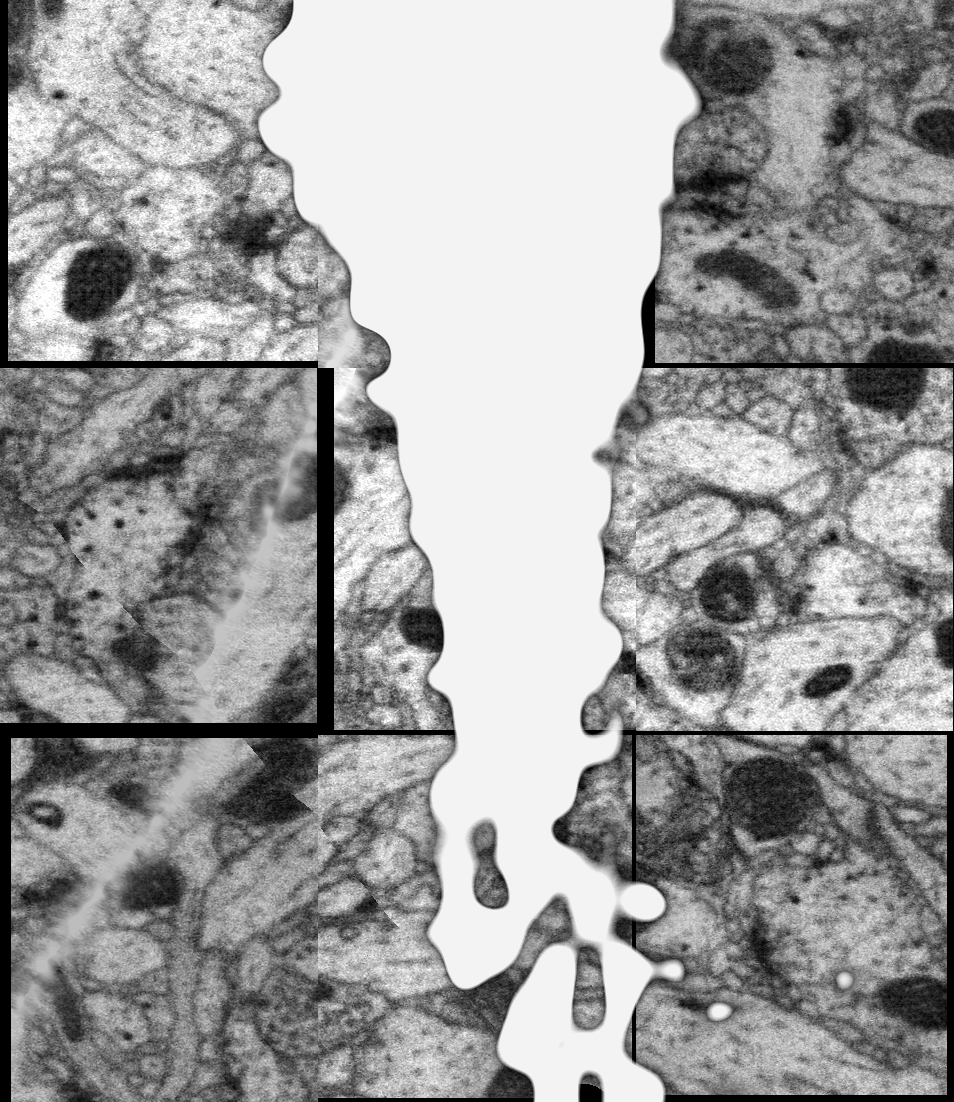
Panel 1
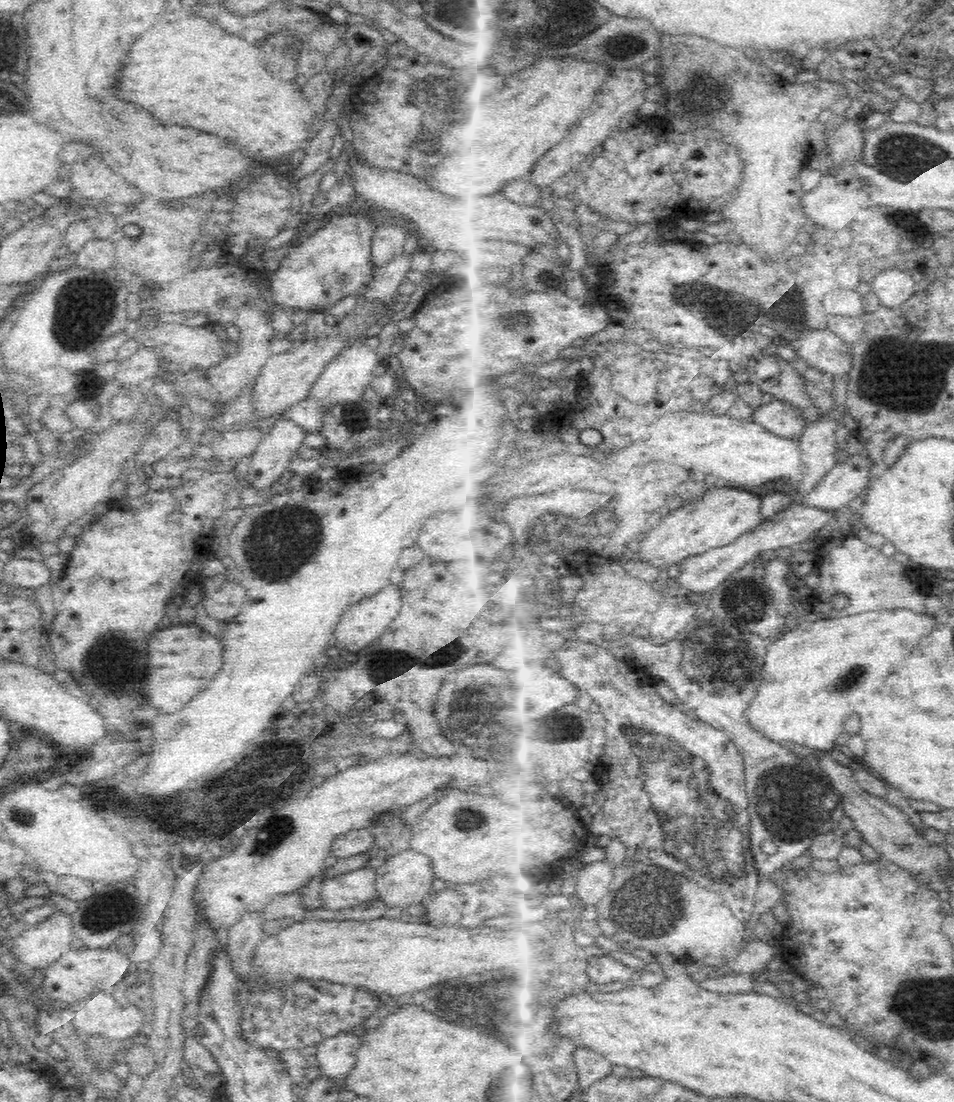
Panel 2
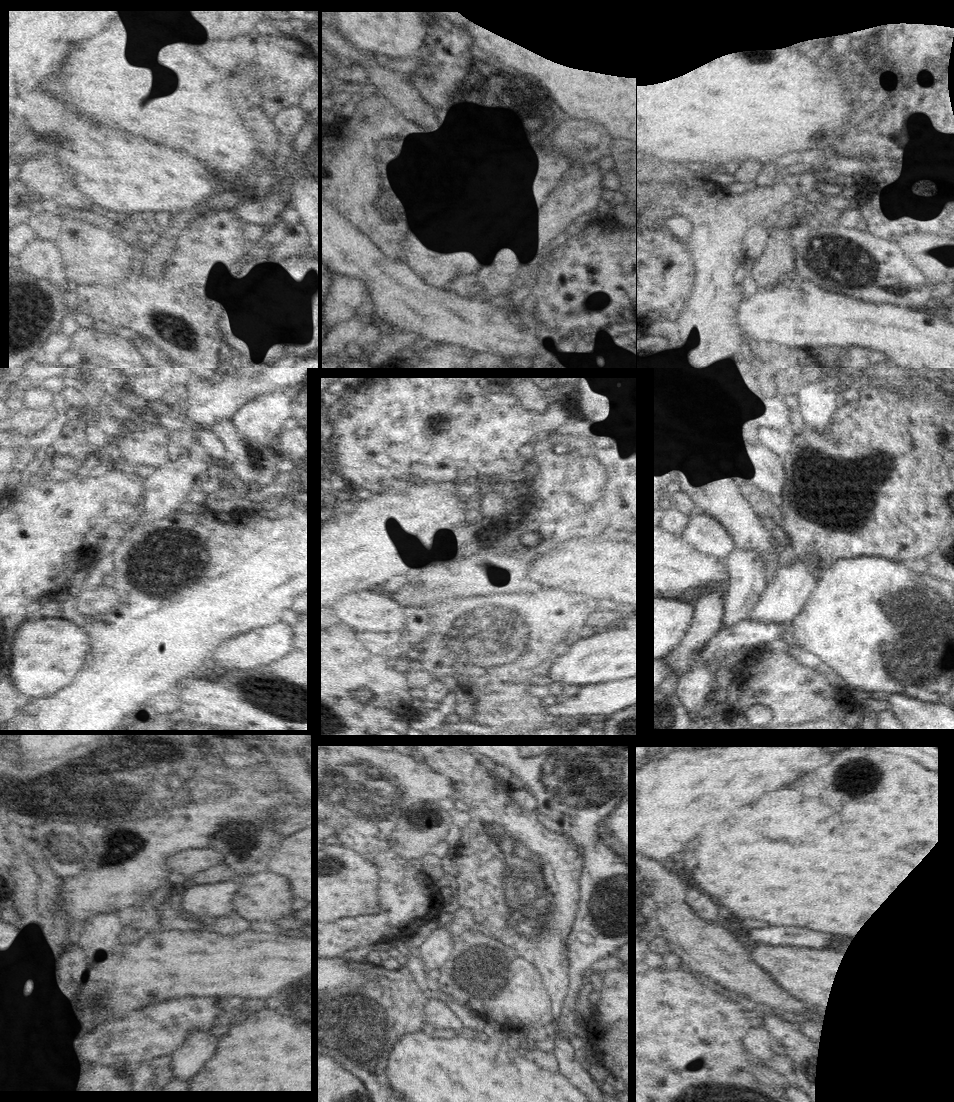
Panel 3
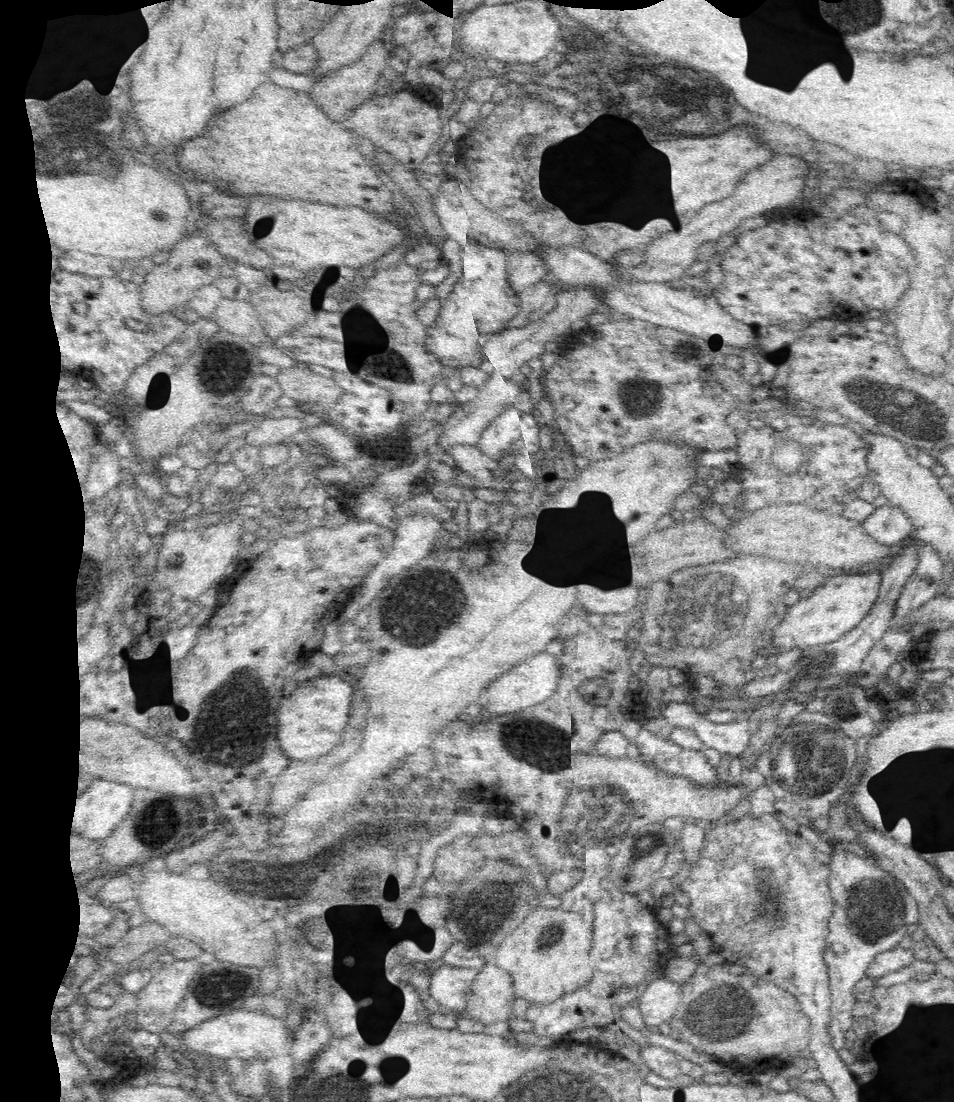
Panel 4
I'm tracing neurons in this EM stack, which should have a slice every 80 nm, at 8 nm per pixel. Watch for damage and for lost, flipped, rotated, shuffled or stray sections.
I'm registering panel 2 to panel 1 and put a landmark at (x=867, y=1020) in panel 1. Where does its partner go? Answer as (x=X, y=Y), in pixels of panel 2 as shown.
(x=892, y=1025)

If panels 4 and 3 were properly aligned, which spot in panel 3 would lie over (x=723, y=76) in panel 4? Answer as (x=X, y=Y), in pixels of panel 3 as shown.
(x=549, y=78)

